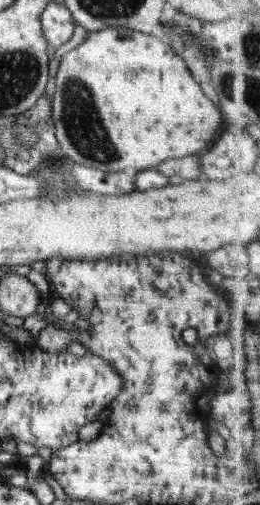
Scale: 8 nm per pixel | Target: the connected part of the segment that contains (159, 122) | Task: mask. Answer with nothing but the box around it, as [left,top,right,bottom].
[52,26,223,173]

